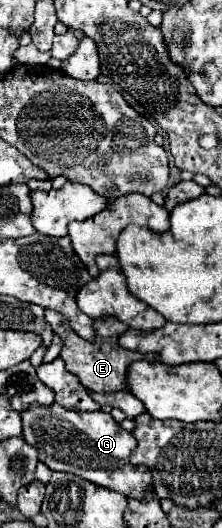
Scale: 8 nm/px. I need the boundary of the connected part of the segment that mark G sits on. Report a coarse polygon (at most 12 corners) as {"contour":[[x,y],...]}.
{"contour":[[56,402],[22,412],[24,440],[50,470],[142,500],[134,434],[108,412]]}

